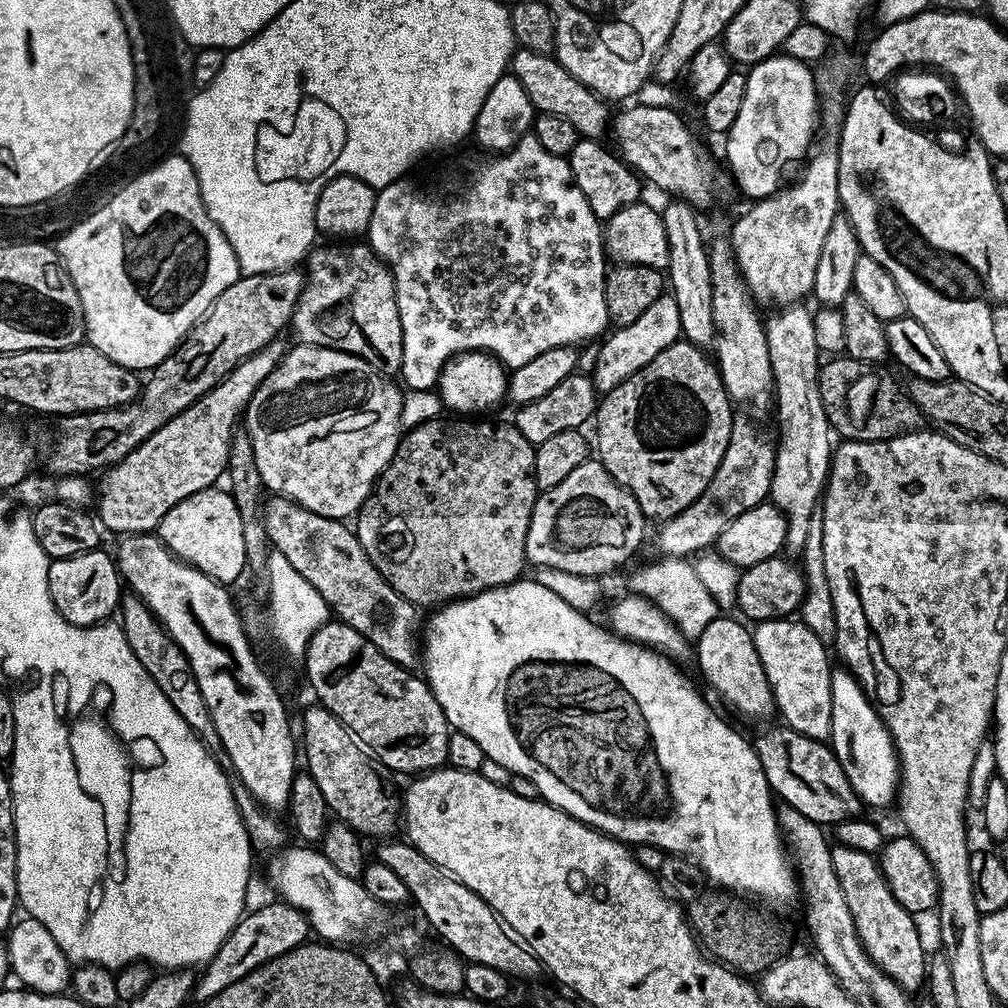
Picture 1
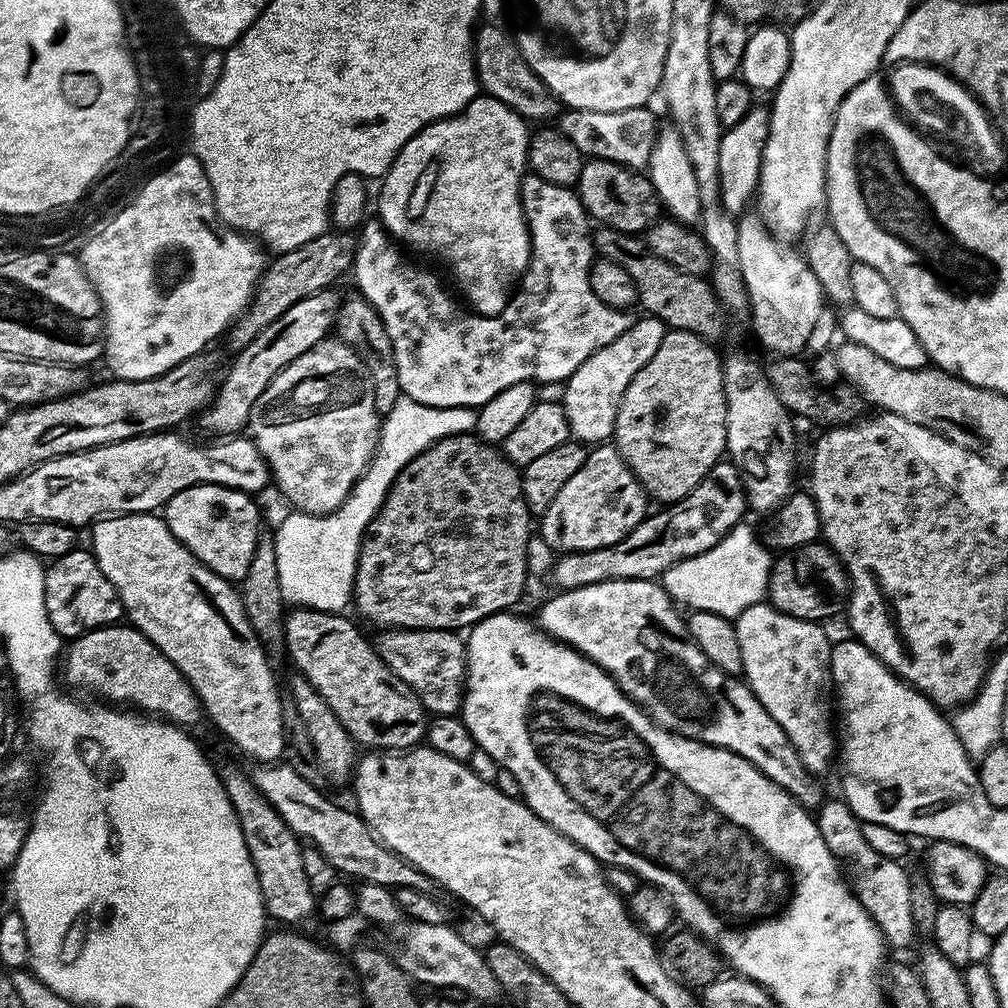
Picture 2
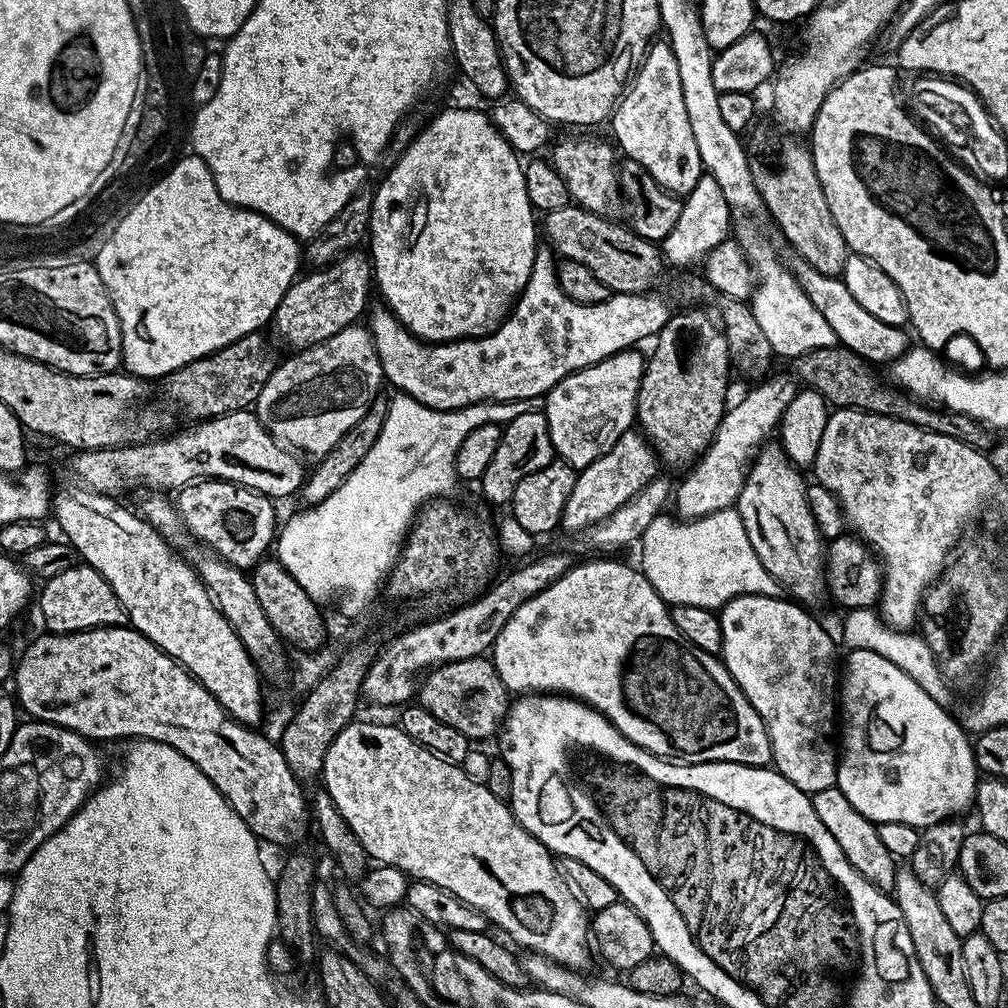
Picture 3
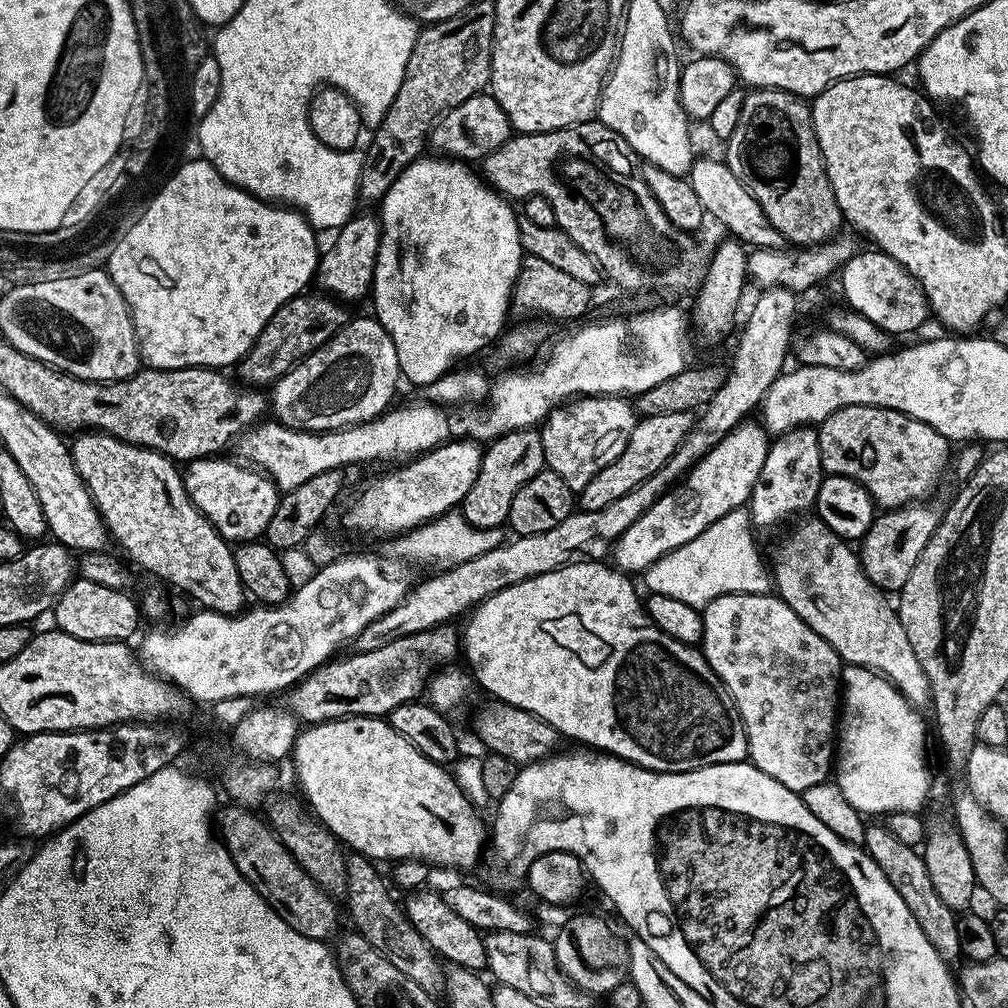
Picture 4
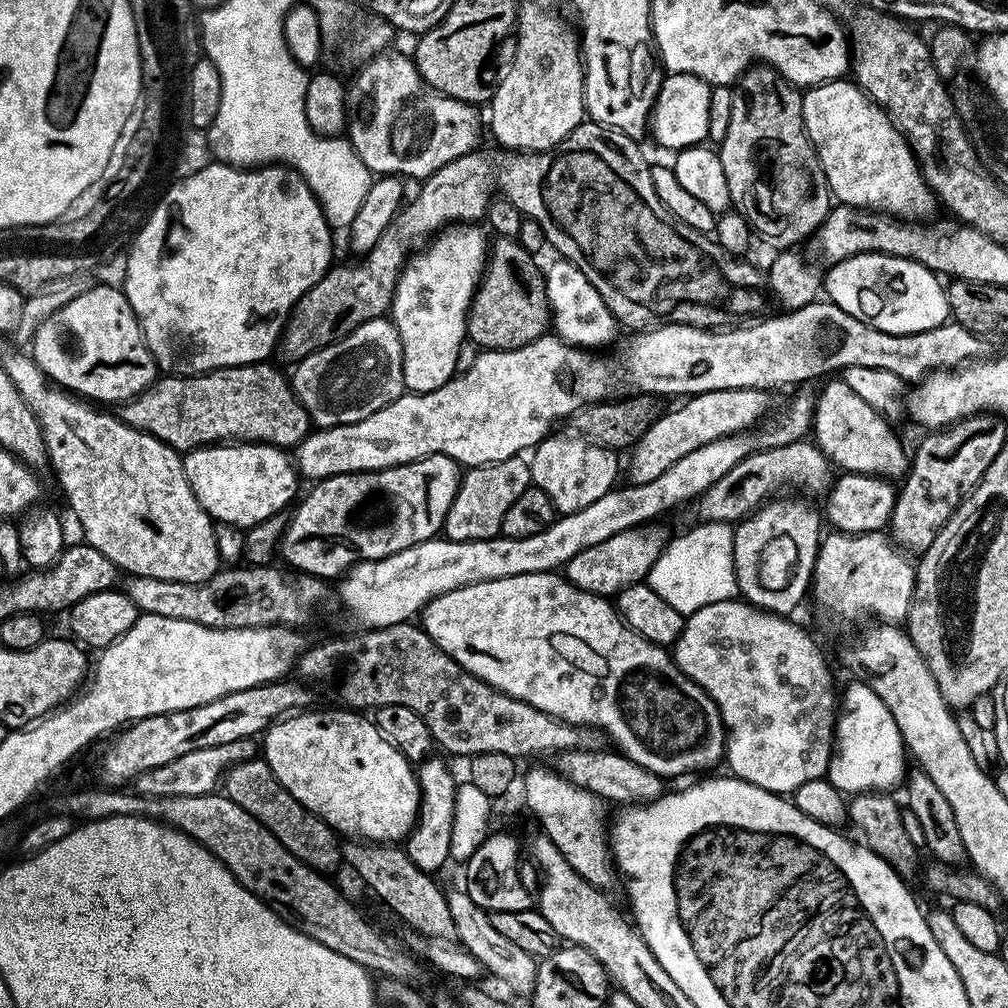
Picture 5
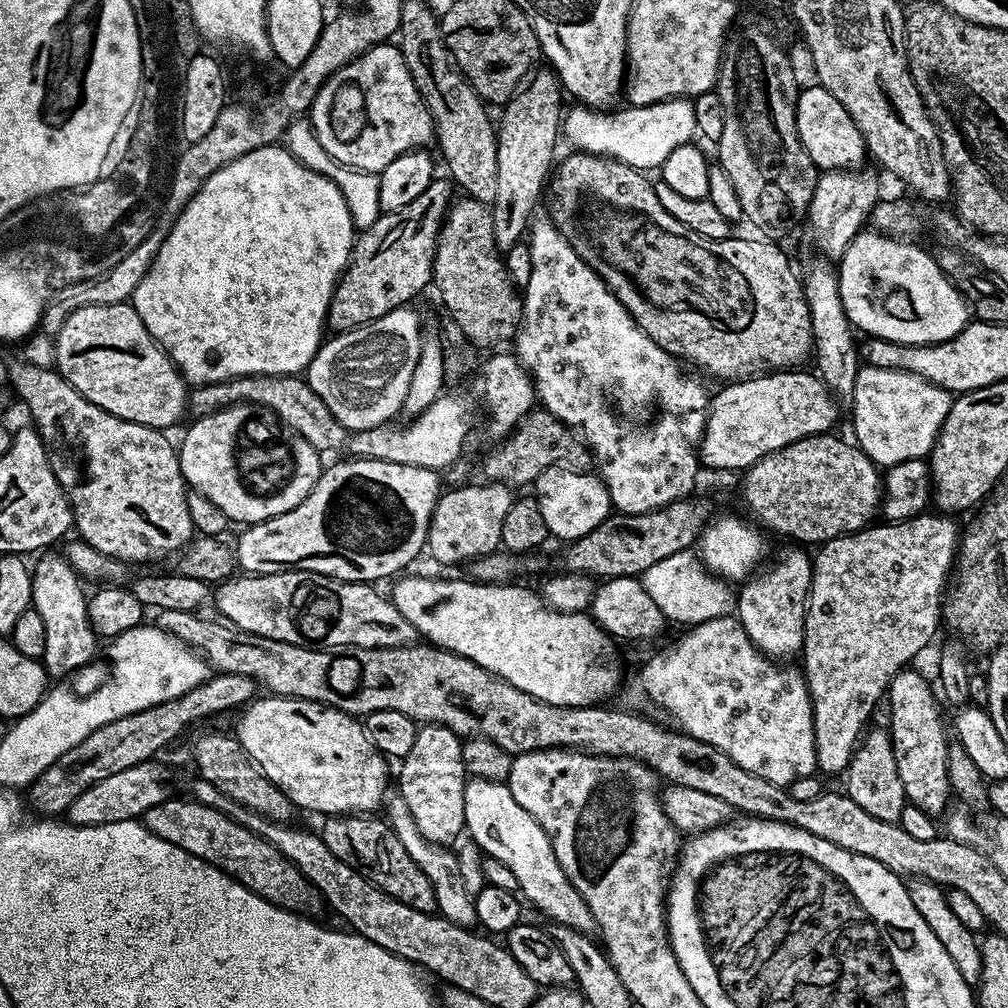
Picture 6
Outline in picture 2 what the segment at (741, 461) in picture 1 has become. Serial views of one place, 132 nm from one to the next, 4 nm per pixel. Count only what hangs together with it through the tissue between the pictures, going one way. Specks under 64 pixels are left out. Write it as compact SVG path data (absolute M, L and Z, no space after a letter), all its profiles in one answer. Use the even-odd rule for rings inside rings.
M730 462L715 464L706 474L706 478L702 478L702 482L698 482L698 486L690 490L690 494L686 494L681 500L671 505L669 512L672 512L669 516L664 512L656 512L653 516L652 513L645 515L643 522L634 526L634 530L630 530L630 534L626 534L626 538L622 538L614 546L602 546L598 550L566 552L557 555L550 573L550 580L553 580L557 584L555 587L560 590L594 586L598 582L607 580L656 580L676 563L710 550L732 527L745 519L746 497L744 483L740 480L740 471Z

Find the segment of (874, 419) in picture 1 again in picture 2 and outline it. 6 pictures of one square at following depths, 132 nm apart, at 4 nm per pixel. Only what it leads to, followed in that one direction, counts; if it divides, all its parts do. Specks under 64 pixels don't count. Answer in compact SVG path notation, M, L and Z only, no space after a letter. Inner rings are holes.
M780 356L773 360L776 361L772 365L769 363L766 368L770 386L774 394L778 394L782 406L786 406L797 417L809 416L814 423L824 424L820 426L838 428L842 424L853 423L863 413L860 411L865 411L866 405L855 388L843 382L832 387L817 386L811 367L796 356Z

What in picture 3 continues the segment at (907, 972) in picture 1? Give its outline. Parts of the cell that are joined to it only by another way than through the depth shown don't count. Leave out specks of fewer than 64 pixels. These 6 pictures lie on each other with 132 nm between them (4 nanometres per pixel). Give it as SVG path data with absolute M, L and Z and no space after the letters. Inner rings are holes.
M840 788L818 790L811 793L811 798L814 814L818 814L818 818L822 818L822 826L830 830L833 841L838 842L840 853L846 854L846 862L850 862L850 866L854 866L854 870L858 870L858 874L862 874L862 878L866 878L866 882L870 882L875 888L891 890L898 861L890 854L890 850L886 850L882 838L878 838L876 825L862 814L858 814L854 806L850 806L850 798L846 798L846 794L842 794Z

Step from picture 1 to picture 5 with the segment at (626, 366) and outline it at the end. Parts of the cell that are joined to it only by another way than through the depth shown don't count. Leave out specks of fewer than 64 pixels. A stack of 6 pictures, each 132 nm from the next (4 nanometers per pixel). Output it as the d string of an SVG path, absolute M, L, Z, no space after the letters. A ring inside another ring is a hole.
M549 434L545 436L531 453L532 483L535 487L542 489L552 499L557 513L577 512L586 506L590 506L590 502L598 502L598 498L602 498L602 494L606 494L611 490L617 483L616 475L619 472L621 475L622 464L616 461L617 453L613 449L604 448L601 444L593 443L592 440L585 438L583 435L556 435Z

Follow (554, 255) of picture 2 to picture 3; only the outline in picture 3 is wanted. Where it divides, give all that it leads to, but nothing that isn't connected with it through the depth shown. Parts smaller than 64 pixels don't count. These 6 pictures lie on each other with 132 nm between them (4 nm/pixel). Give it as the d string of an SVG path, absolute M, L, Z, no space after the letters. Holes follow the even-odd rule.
M541 247L537 251L536 266L510 315L487 336L452 340L449 344L430 344L406 330L406 326L402 326L402 322L387 307L374 309L372 317L371 312L367 317L366 327L372 334L385 381L389 385L392 383L397 393L422 402L427 408L437 408L443 412L485 402L532 402L535 396L543 397L551 392L553 386L571 372L588 368L619 352L635 349L643 340L651 341L660 335L670 315L668 304L662 297L642 292L621 292L609 295L601 304L579 304L561 290L558 268L555 263L552 265L552 256L554 252L551 247Z

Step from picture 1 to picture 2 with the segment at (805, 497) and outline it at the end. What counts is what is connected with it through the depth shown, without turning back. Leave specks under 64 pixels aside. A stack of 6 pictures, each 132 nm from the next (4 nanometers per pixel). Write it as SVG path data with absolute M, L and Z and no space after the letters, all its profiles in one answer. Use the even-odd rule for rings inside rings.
M759 215L739 217L738 260L740 273L748 291L750 325L756 336L780 356L796 356L814 329L818 314L825 307L826 297L814 270L791 243L778 240L769 232Z

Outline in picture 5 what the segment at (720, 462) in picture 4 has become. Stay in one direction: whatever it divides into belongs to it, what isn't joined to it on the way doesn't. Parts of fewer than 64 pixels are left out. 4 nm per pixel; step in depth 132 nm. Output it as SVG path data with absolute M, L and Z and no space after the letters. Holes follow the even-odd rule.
M654 524L640 525L579 551L565 564L565 579L583 592L609 598L619 595L622 588L645 581L668 543L668 536L656 527Z

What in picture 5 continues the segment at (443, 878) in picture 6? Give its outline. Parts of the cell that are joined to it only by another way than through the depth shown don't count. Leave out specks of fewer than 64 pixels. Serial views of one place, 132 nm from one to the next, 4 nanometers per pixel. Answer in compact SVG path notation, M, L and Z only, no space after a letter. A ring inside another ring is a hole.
M457 890L449 891L447 900L450 908L450 915L454 918L455 939L480 963L481 969L485 973L497 976L506 987L512 992L524 998L531 997L536 985L537 957L526 954L526 950L520 949L515 942L510 942L510 938L505 938L494 930L489 913L481 908L476 908L474 902L470 902L467 892Z

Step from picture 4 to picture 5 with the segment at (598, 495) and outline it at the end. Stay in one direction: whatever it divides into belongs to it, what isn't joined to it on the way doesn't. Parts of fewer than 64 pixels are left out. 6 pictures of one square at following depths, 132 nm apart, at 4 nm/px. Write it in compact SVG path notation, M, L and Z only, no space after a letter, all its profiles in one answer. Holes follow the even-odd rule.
M758 388L714 390L685 399L681 408L676 408L665 416L657 415L652 425L645 430L644 437L637 440L631 449L632 461L626 464L627 479L634 484L645 484L658 478L662 470L670 470L670 466L674 466L678 458L690 454L690 450L698 450L698 446L709 444L723 436L744 434L755 429L761 423L760 416L769 415L768 396L767 391Z

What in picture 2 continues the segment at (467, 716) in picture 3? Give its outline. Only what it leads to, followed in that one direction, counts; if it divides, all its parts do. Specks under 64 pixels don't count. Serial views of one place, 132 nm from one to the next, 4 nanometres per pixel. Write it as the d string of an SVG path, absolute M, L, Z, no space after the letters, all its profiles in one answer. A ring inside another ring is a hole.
M389 628L379 633L374 647L386 666L414 690L425 713L454 716L461 711L466 687L466 644L446 628Z

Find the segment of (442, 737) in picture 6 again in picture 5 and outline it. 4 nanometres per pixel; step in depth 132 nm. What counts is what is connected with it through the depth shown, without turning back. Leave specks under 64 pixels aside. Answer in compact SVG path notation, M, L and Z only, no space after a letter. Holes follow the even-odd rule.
M429 758L419 765L420 814L416 827L406 837L406 851L411 862L420 870L436 874L450 860L450 830L454 822L454 798L456 797L457 777L452 777L444 760Z

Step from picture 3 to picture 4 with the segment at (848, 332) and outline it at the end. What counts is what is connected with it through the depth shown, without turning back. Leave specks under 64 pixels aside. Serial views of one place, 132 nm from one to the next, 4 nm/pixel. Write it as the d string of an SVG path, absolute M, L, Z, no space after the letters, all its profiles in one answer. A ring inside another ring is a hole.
M704 156L693 159L692 169L688 171L687 180L694 186L694 194L698 194L698 202L702 202L705 213L712 216L725 228L725 233L731 234L745 246L751 246L753 249L758 248L777 248L783 249L786 241L784 235L766 218L762 206L734 178L734 174L728 169L727 163L723 159L711 160L710 157Z

